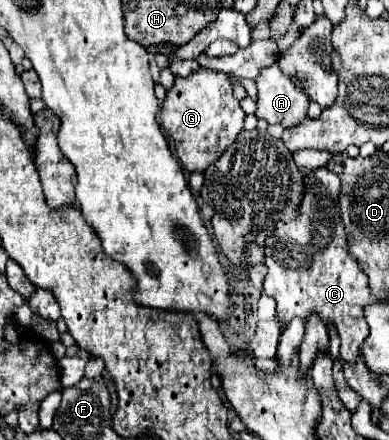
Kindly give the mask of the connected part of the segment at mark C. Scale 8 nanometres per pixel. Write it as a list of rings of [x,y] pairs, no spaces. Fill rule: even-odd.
[[[317,168],[305,178],[305,200],[301,204],[301,214],[293,222],[277,224],[277,232],[265,242],[265,266],[267,276],[263,280],[263,292],[277,302],[277,320],[281,326],[287,326],[293,318],[307,322],[311,314],[319,314],[325,324],[333,324],[341,338],[341,360],[353,364],[361,352],[361,344],[369,336],[369,326],[363,316],[363,308],[373,302],[367,276],[361,272],[359,264],[347,252],[345,226],[339,216],[339,178],[327,168]]]

